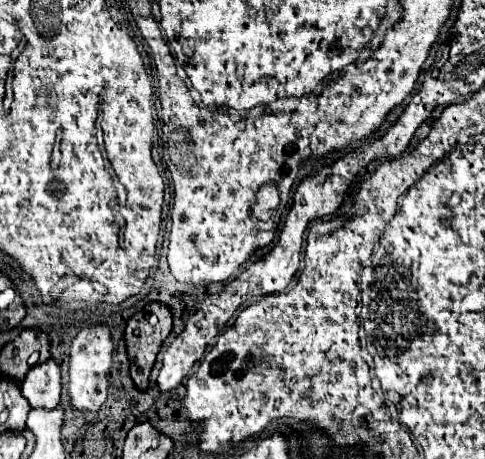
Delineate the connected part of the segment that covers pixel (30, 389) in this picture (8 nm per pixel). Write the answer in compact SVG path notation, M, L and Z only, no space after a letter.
M51 357L45 365L29 369L21 383L21 391L31 407L57 407L61 401L61 365L57 359Z

